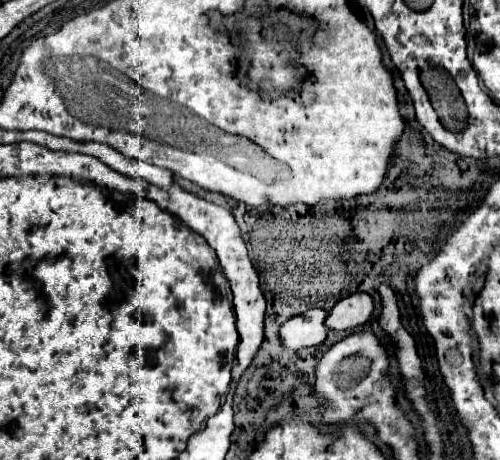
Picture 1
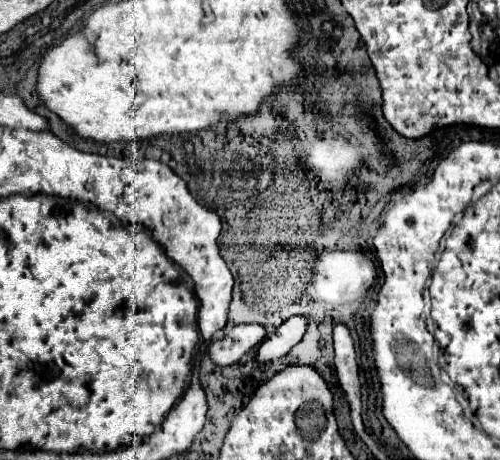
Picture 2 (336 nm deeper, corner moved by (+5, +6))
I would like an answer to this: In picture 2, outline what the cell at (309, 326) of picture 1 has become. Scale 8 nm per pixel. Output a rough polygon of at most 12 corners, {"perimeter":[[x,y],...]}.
{"perimeter":[[235,325],[209,345],[217,365],[233,365],[257,347],[267,331]]}

